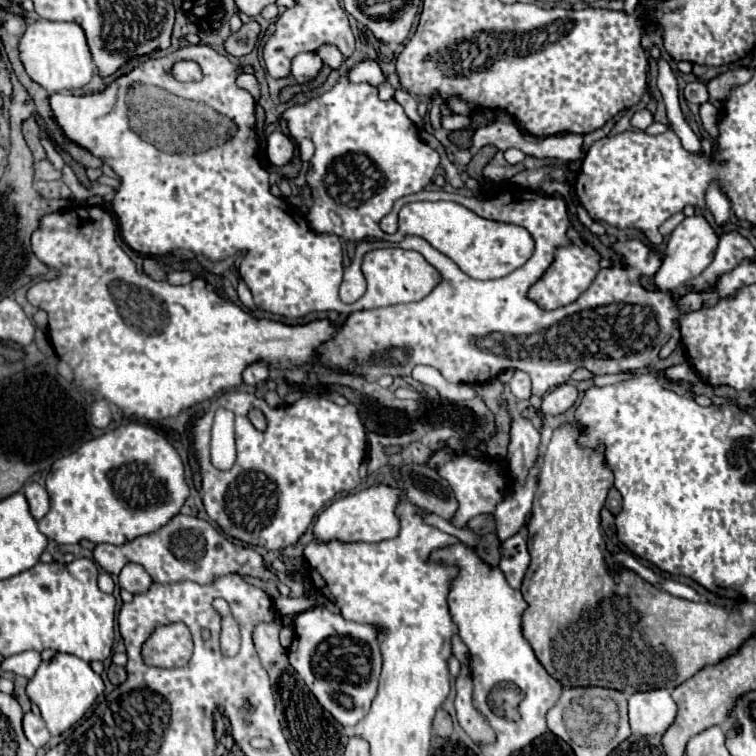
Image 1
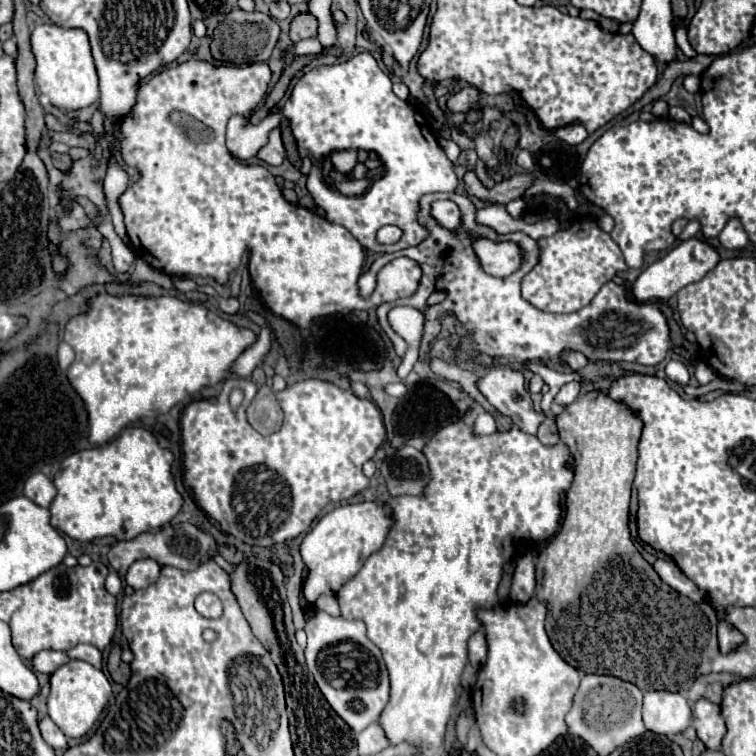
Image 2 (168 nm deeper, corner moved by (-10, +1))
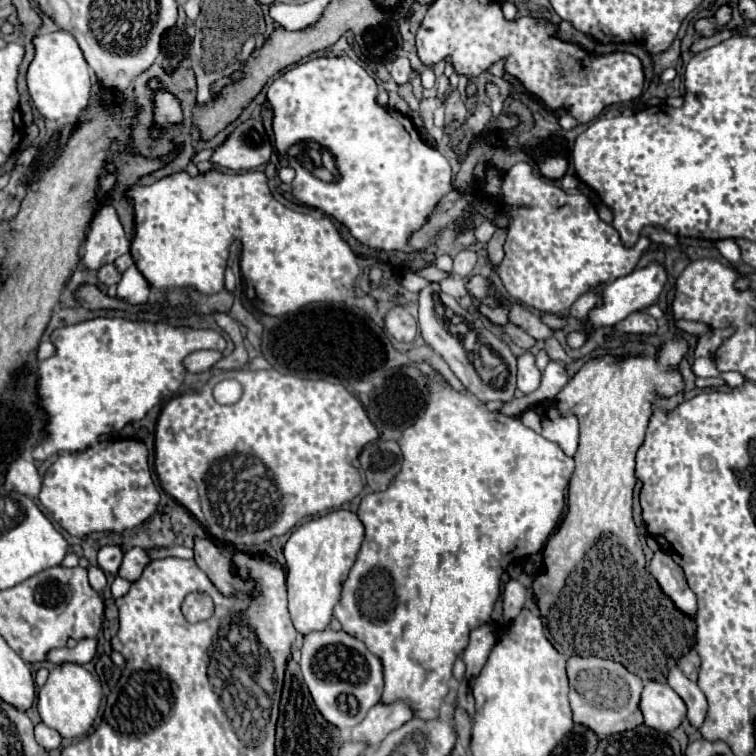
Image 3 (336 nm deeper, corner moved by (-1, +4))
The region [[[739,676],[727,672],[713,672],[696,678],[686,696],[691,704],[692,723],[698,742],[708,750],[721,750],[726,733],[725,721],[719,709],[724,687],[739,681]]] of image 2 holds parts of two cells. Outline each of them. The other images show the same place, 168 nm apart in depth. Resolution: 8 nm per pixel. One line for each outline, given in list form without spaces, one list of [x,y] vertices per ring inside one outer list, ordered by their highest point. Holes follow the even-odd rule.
[[[713,672],[700,675],[686,694],[689,704],[695,703],[697,699],[706,698],[716,703],[716,706],[719,706],[724,687],[739,681],[739,679],[739,676],[727,672]]]
[[[706,698],[691,703],[692,723],[698,735],[698,742],[708,750],[721,750],[722,738],[726,733],[725,721],[719,706]]]

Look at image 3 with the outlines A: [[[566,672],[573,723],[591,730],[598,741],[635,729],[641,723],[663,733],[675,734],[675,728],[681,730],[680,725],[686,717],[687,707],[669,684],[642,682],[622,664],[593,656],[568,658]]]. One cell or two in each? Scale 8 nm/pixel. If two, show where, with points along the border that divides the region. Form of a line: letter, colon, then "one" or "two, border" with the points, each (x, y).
A: two, border (644, 682), (638, 702), (640, 714), (644, 722)

